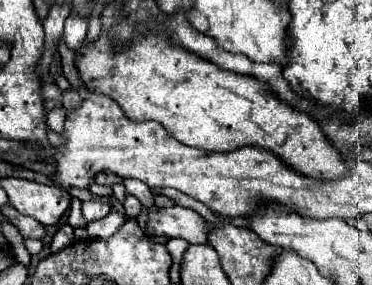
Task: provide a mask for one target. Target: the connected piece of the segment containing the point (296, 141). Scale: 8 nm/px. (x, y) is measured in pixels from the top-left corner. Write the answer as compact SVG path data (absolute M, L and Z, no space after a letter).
M143 38L143 42L135 42L135 46L131 46L131 50L123 50L123 54L107 50L99 40L91 46L85 42L77 54L75 66L79 70L79 78L91 86L91 90L99 90L101 94L115 98L135 120L161 122L171 130L171 134L175 134L175 138L187 142L187 146L199 146L203 150L233 150L243 144L263 146L275 150L275 154L287 158L295 170L303 170L303 174L311 174L311 178L339 178L339 174L347 170L343 158L339 158L339 150L307 114L285 106L285 102L277 100L259 80L221 70L187 50L179 50L179 46L167 46L163 38Z

